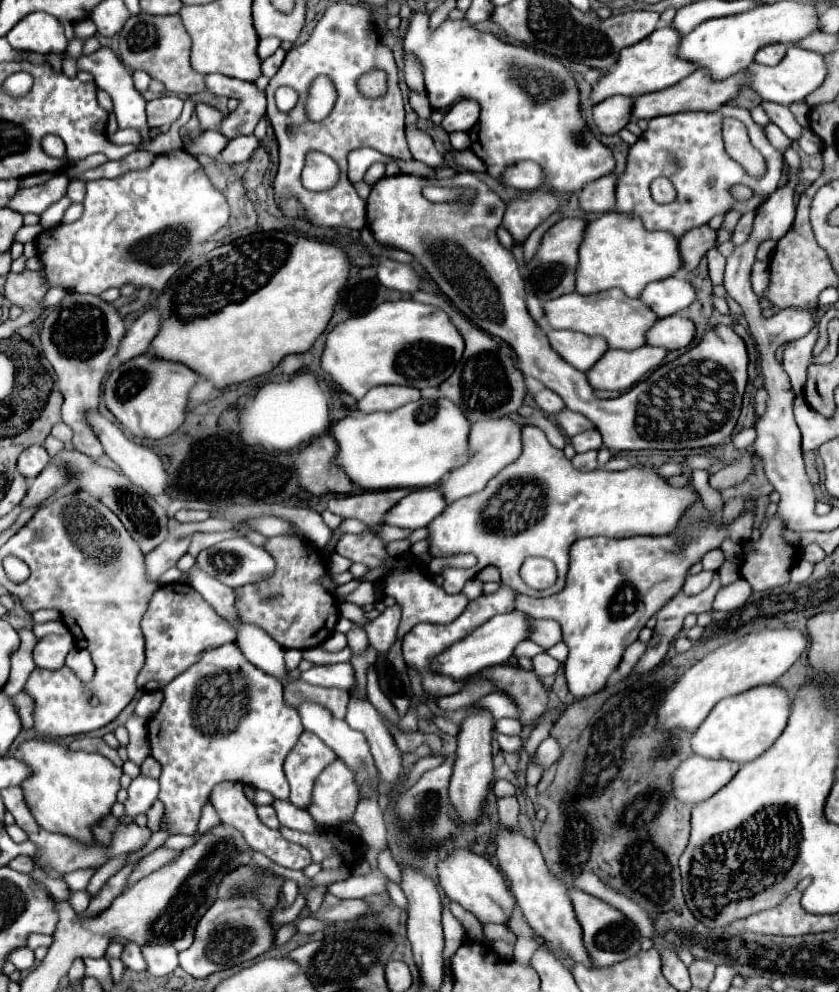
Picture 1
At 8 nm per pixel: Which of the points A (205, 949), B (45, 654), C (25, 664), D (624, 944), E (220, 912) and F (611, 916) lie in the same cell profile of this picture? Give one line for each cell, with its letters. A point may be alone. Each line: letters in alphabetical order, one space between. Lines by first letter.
A E
B
C
D F

